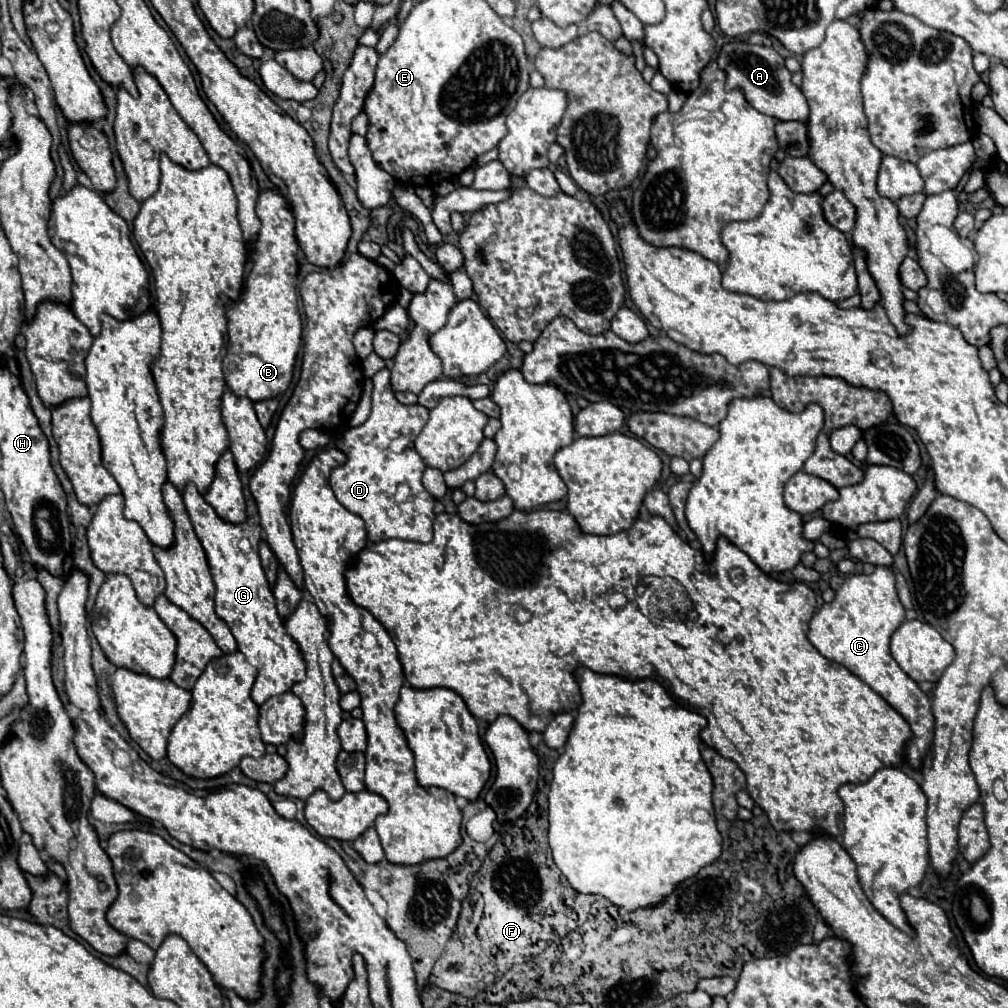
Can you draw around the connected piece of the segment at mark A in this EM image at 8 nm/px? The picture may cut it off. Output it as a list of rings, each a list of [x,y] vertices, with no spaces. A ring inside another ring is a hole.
[[[734,41],[722,47],[716,63],[726,71],[726,89],[742,89],[748,103],[760,113],[778,121],[808,121],[808,107],[804,105],[806,99],[802,97],[802,91],[790,81],[790,71],[784,67],[784,59],[772,47]]]

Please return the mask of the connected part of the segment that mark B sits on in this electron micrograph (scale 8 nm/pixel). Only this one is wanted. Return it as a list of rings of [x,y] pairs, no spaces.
[[[264,191],[256,205],[262,223],[258,241],[252,247],[254,267],[246,281],[246,291],[238,301],[224,297],[228,307],[228,353],[224,357],[224,381],[236,397],[264,401],[282,395],[290,381],[296,363],[296,353],[302,343],[302,321],[296,297],[298,273],[298,241],[294,235],[294,217],[286,209],[282,195]]]

